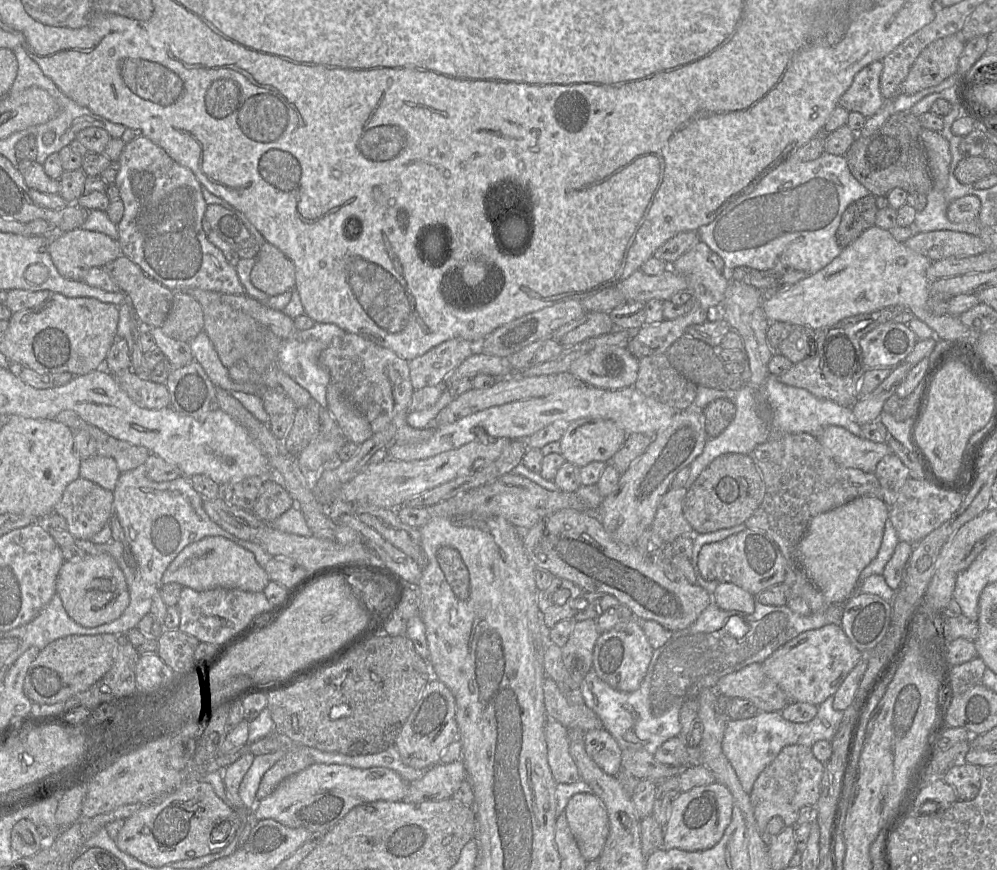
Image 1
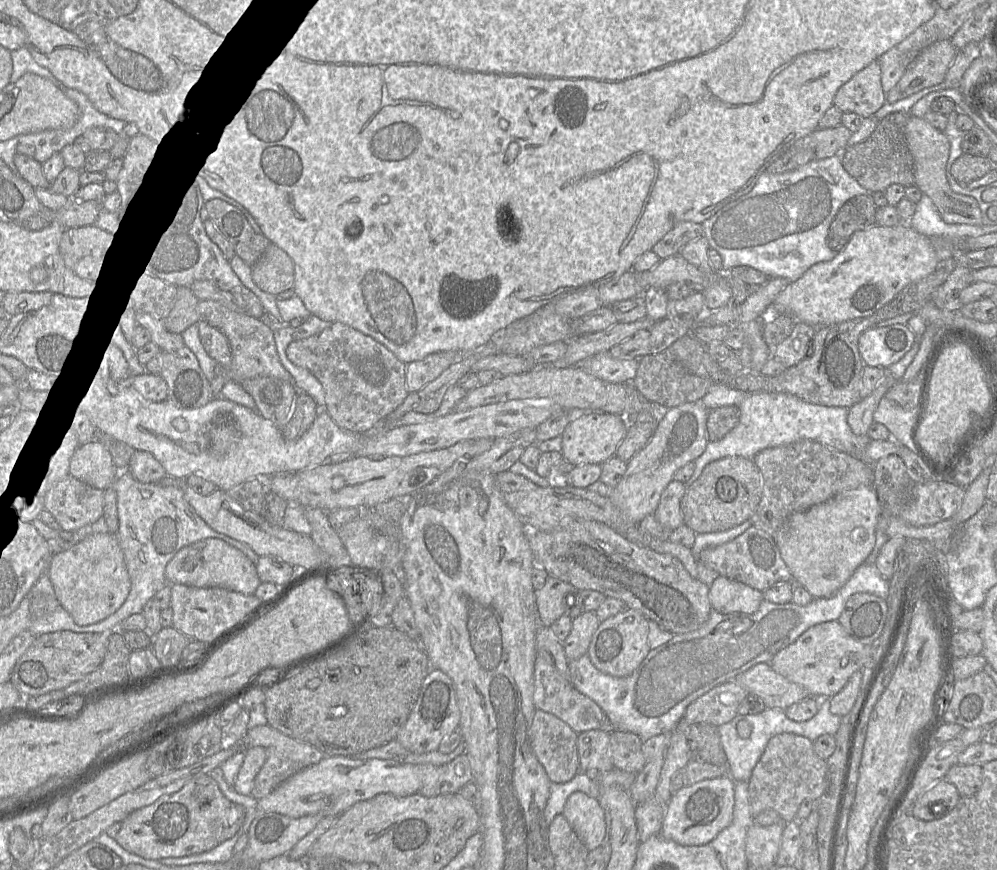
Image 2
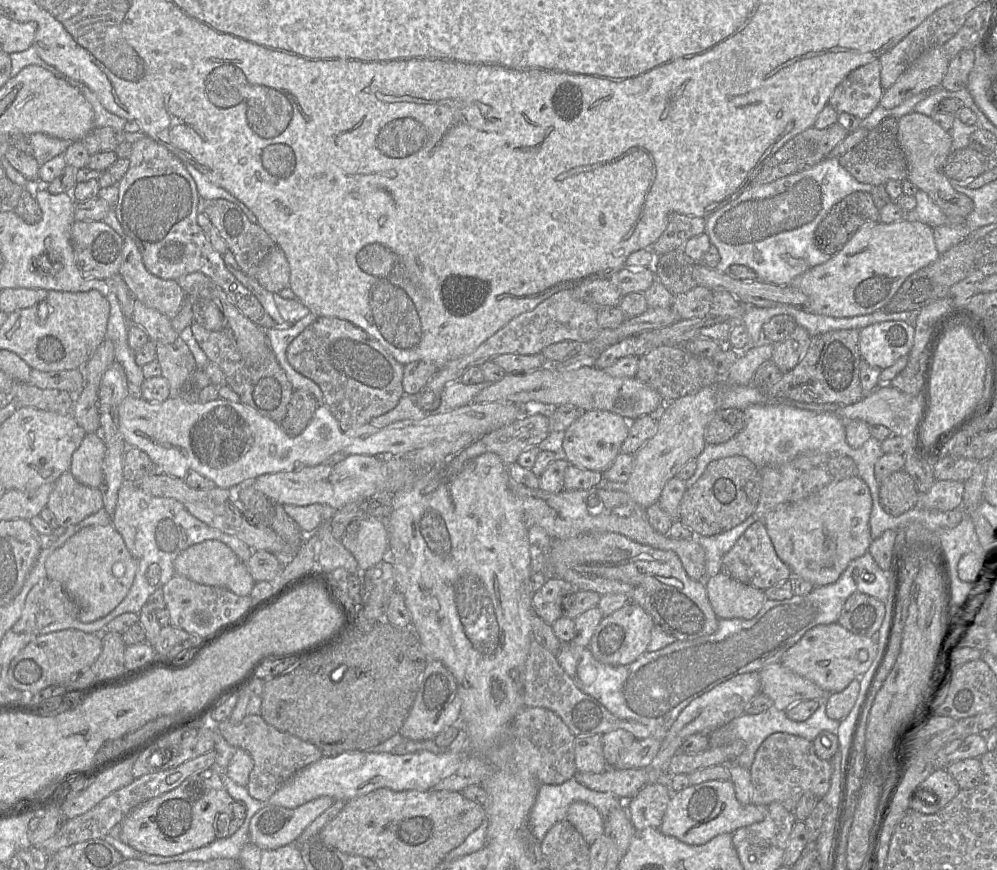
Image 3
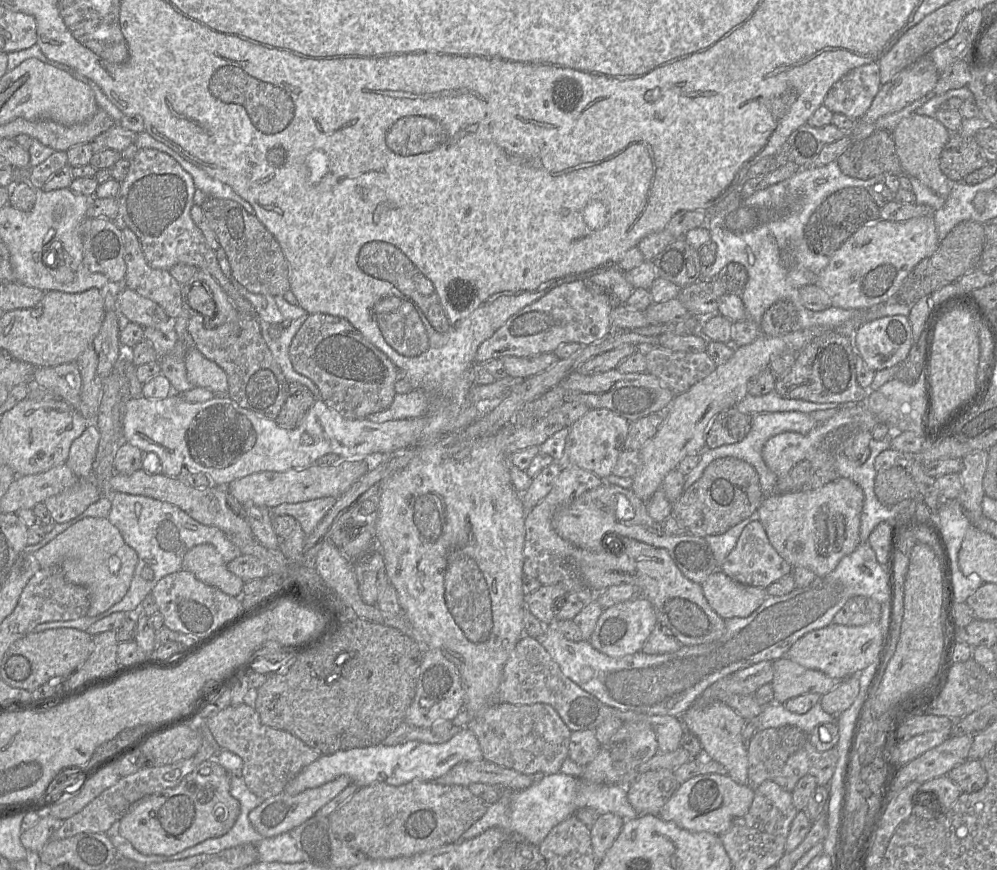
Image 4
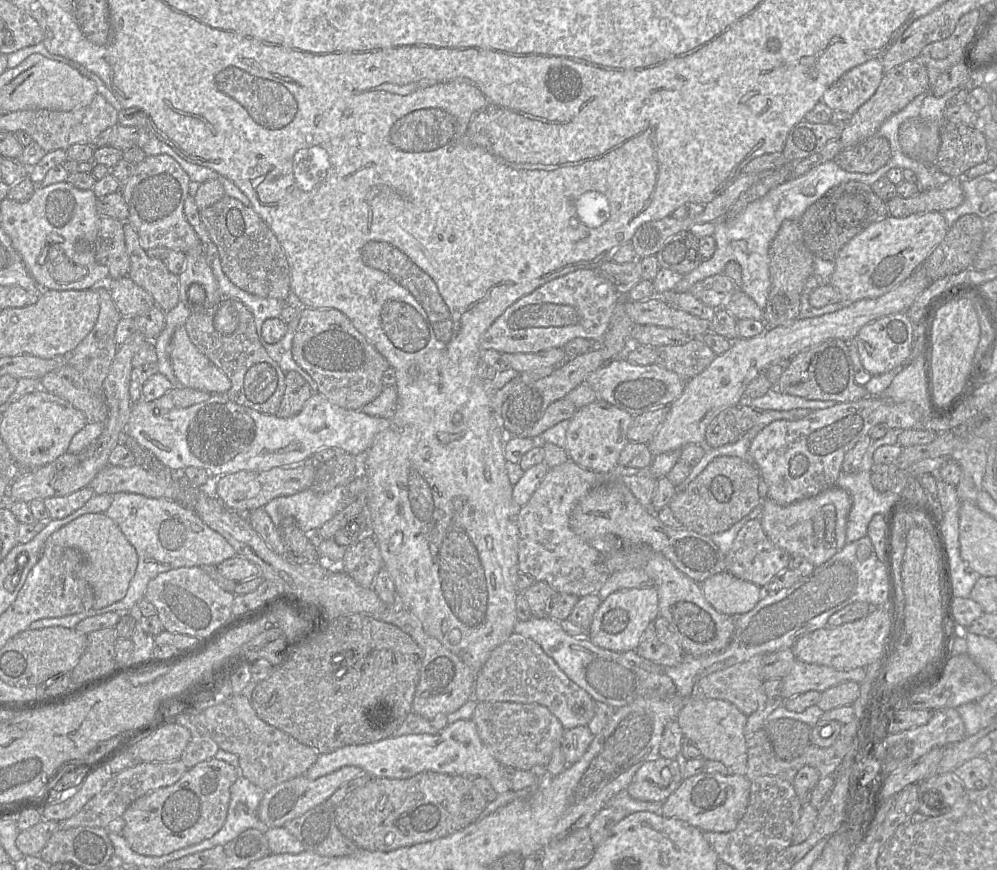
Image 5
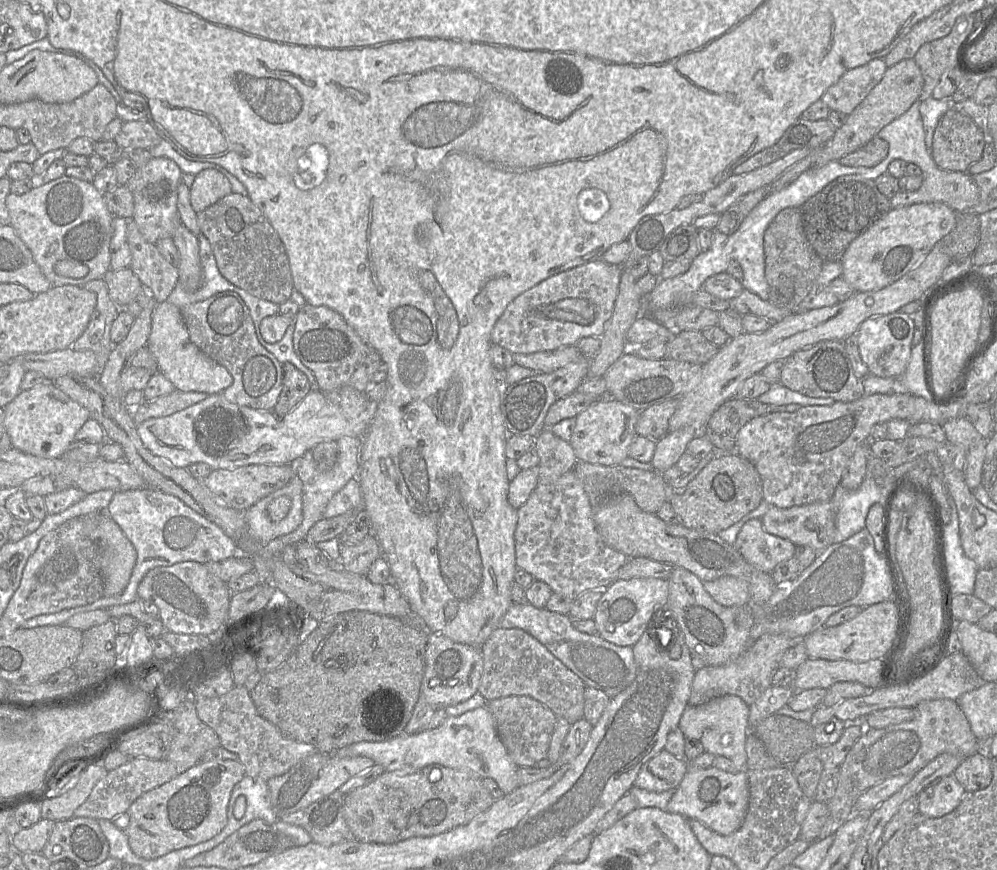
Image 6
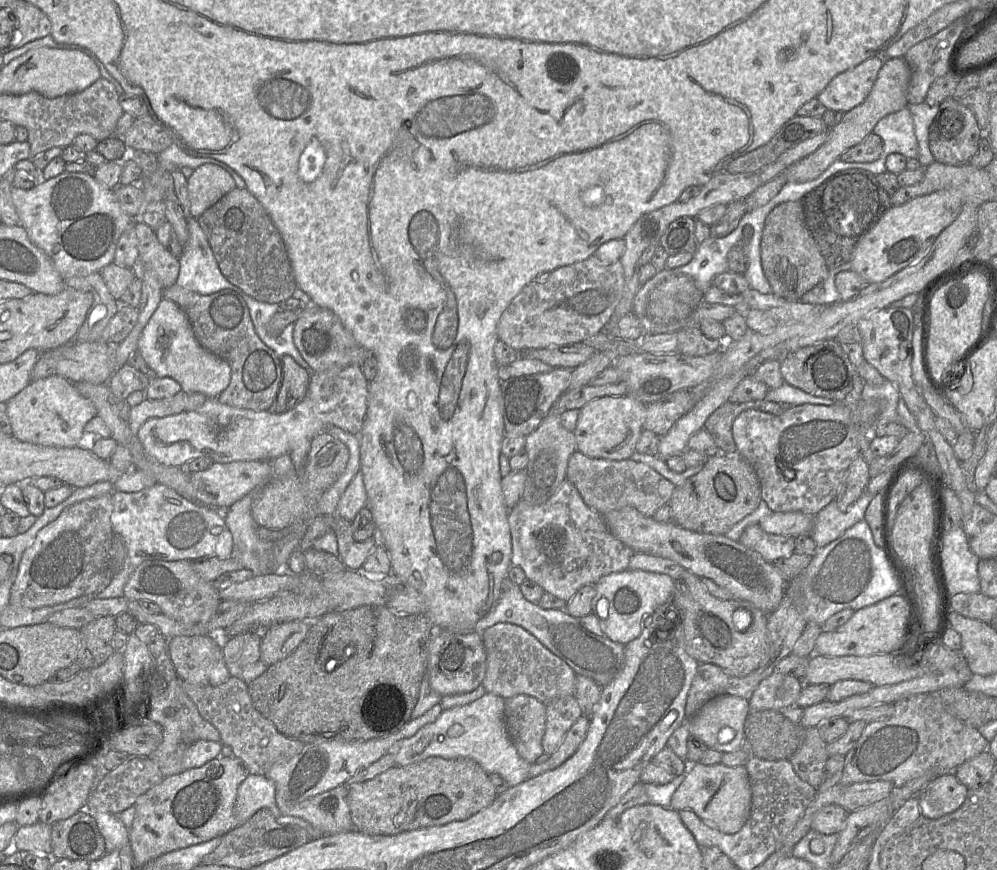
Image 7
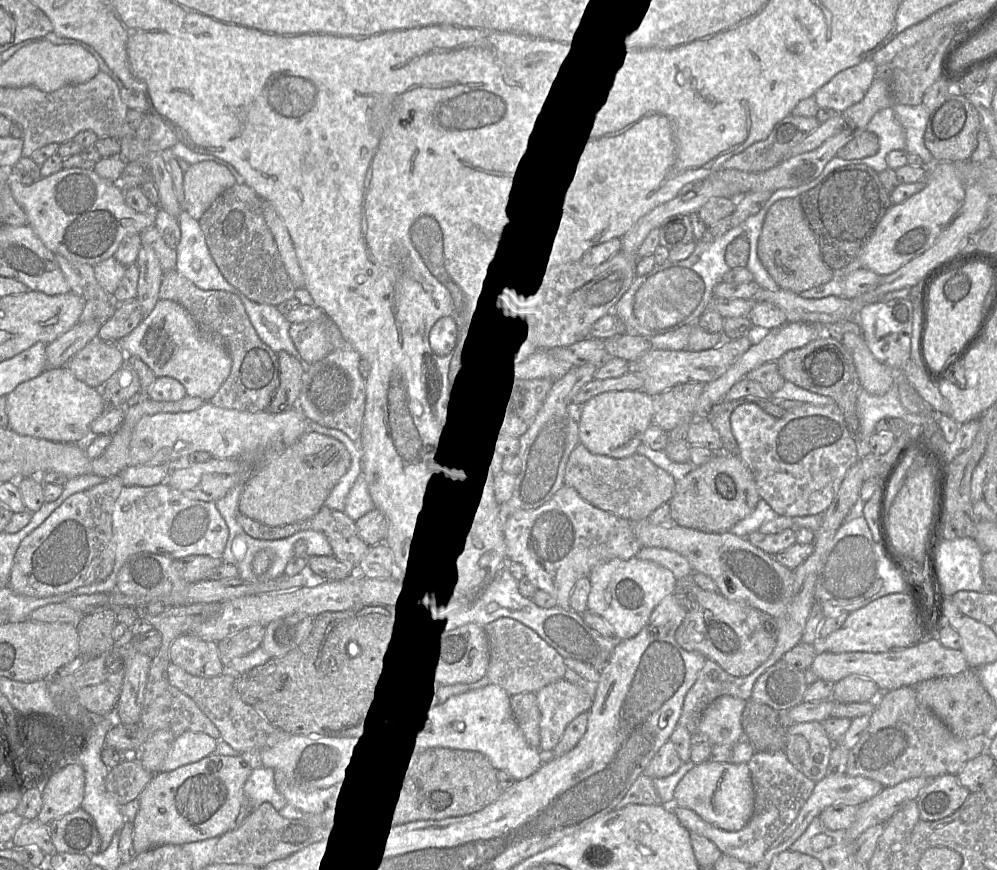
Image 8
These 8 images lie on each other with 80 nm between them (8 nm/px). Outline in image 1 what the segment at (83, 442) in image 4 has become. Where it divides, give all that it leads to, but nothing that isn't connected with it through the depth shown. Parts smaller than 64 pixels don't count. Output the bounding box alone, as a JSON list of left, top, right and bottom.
[79,454,121,492]

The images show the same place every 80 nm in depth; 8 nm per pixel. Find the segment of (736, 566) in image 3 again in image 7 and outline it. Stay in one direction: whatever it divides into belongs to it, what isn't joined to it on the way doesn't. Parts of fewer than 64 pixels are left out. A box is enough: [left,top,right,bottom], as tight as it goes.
[738,524,795,563]

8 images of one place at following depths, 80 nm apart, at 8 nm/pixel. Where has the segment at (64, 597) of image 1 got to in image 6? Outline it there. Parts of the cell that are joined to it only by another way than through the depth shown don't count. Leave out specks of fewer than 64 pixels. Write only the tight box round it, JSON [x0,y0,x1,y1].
[90,512,137,596]

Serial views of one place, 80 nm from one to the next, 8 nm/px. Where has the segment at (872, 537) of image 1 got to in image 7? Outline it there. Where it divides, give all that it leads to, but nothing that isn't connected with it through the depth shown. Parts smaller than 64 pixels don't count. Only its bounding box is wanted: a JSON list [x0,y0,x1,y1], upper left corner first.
[758,511,813,538]

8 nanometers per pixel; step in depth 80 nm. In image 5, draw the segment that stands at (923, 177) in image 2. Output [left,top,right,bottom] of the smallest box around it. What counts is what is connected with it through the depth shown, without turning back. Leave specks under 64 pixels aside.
[898,117,941,165]

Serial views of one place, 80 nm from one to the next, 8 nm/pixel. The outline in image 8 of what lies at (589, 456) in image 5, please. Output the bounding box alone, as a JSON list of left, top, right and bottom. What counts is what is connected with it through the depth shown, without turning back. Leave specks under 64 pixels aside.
[578,390,654,458]

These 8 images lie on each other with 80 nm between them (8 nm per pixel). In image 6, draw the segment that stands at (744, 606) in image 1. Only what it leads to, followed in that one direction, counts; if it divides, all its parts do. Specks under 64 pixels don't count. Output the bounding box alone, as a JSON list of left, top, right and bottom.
[703,576,750,607]

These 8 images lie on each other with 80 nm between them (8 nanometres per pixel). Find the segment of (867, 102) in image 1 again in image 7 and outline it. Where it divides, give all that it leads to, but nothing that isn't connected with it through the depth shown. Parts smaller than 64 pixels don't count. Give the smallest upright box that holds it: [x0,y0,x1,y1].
[816,56,883,110]

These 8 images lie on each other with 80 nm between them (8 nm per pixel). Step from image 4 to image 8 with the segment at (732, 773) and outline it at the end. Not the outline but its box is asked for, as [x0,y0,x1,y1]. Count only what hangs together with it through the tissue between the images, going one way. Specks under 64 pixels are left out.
[697,695,746,746]

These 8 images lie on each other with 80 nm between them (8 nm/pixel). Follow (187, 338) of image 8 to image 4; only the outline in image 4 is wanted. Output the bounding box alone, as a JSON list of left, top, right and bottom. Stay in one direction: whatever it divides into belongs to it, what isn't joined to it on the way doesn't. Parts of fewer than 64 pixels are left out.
[185,346,227,395]

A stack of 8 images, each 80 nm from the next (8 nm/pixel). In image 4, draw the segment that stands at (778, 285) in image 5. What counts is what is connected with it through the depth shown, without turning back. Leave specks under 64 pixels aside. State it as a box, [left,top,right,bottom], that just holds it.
[760,300,798,336]

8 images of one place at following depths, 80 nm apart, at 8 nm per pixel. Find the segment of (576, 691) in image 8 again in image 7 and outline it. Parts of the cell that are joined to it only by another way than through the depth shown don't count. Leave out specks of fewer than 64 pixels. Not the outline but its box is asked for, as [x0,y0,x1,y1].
[542,695,582,755]

